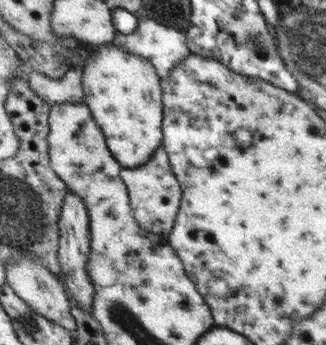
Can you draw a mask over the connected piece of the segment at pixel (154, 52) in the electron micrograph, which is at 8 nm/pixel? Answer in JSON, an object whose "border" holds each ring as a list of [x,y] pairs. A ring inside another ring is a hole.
{"border":[[[138,18],[136,29],[129,35],[119,35],[119,40],[112,43],[121,46],[124,50],[150,60],[163,78],[167,77],[177,65],[186,61],[193,52],[188,42],[187,31],[178,27],[169,27],[167,24],[160,24],[156,20],[148,20],[148,18]]]}

